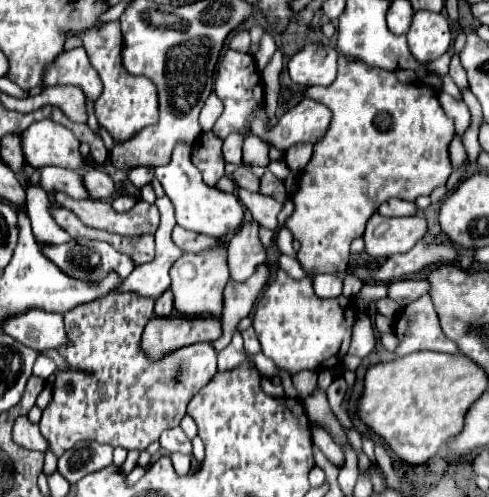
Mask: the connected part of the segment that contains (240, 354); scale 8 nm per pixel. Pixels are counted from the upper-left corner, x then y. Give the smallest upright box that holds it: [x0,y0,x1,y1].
[219,331,253,371]

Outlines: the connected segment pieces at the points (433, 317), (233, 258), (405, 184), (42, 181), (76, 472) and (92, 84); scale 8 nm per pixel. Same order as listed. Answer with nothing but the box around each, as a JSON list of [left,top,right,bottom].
[[393,295,459,357],[229,219,265,281],[285,55,455,273],[39,167,87,199],[57,441,113,481],[45,47,103,101]]

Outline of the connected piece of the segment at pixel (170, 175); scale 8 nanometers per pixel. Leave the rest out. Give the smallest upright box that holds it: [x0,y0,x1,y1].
[155,143,243,239]

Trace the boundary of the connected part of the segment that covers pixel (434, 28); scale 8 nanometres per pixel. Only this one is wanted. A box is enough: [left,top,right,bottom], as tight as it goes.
[407,11,451,61]

